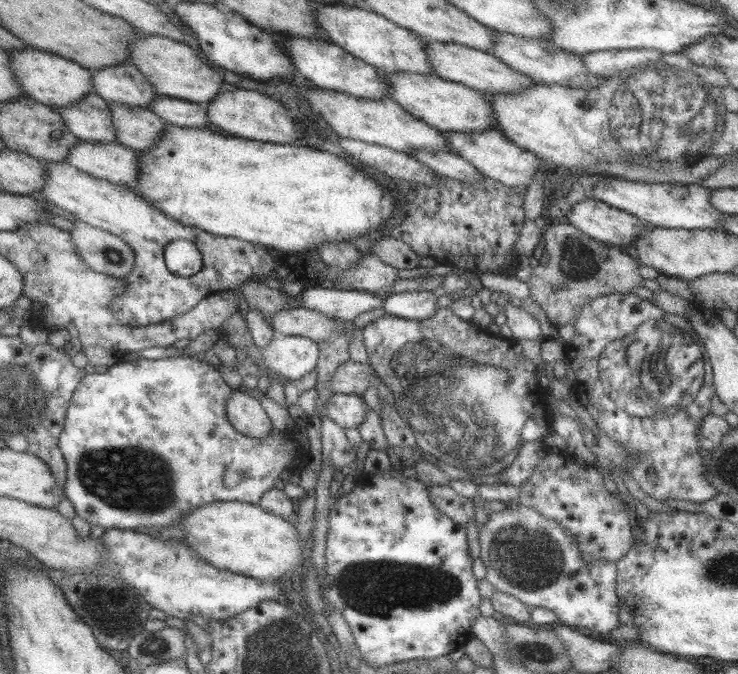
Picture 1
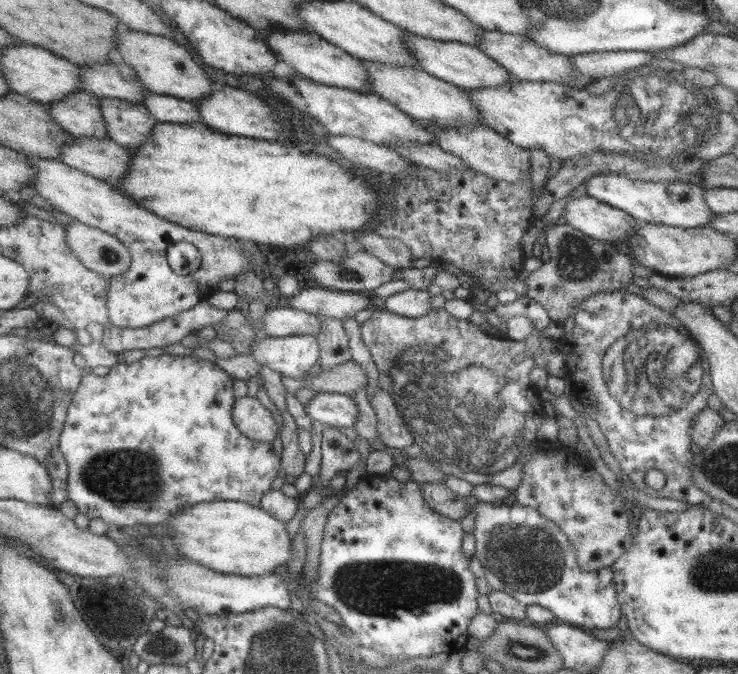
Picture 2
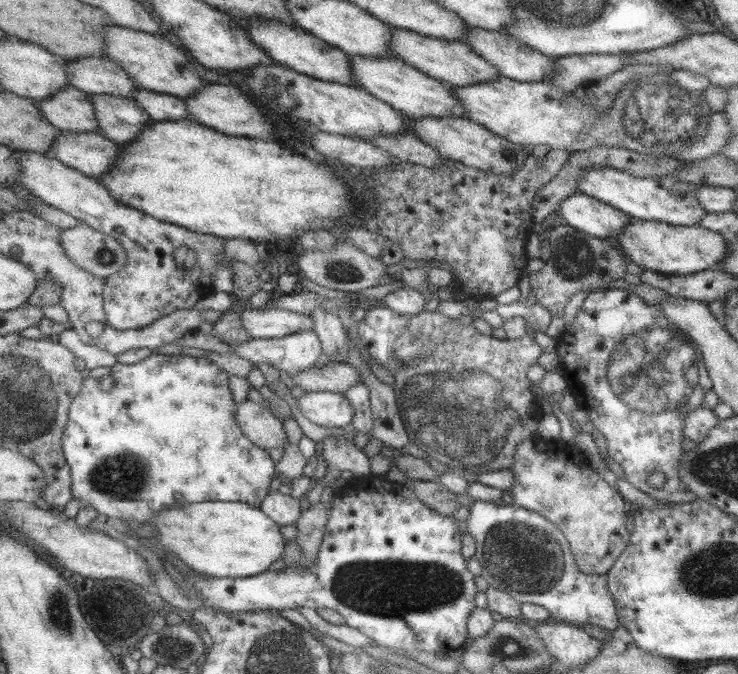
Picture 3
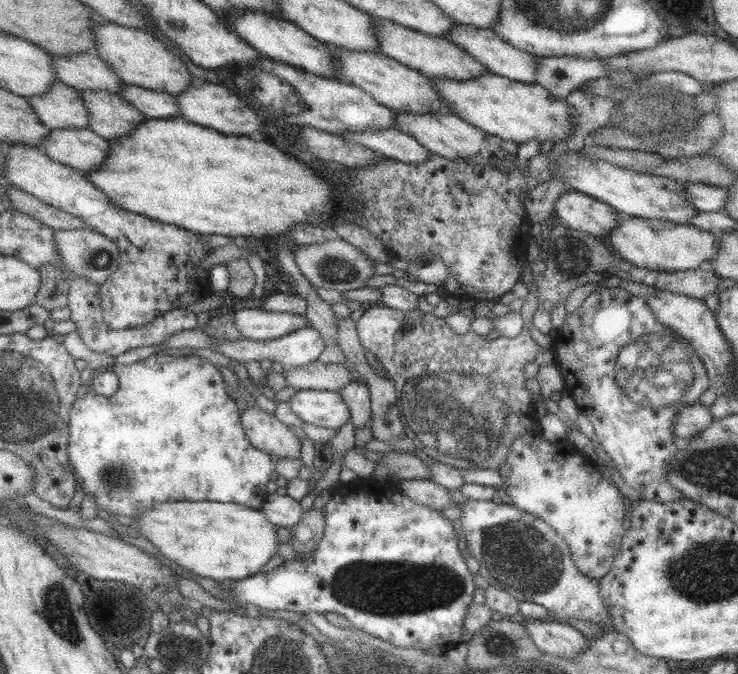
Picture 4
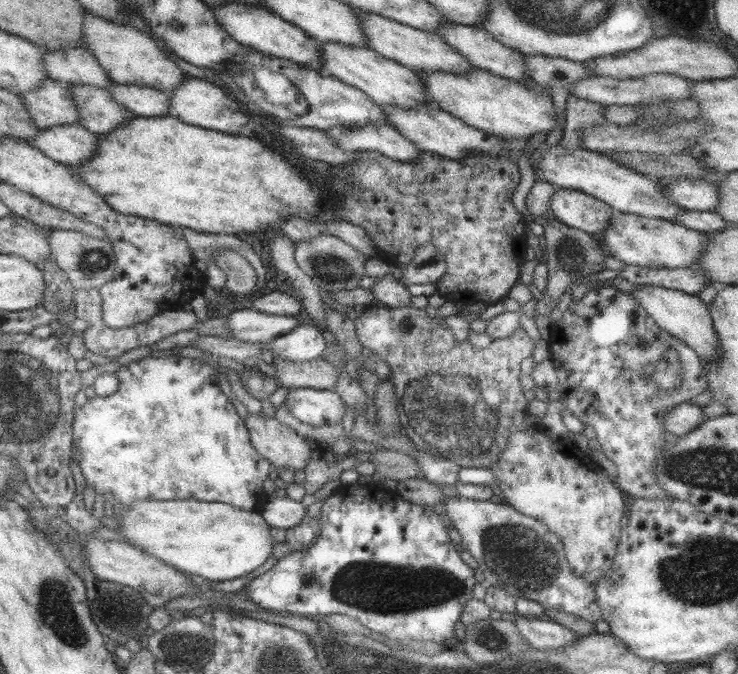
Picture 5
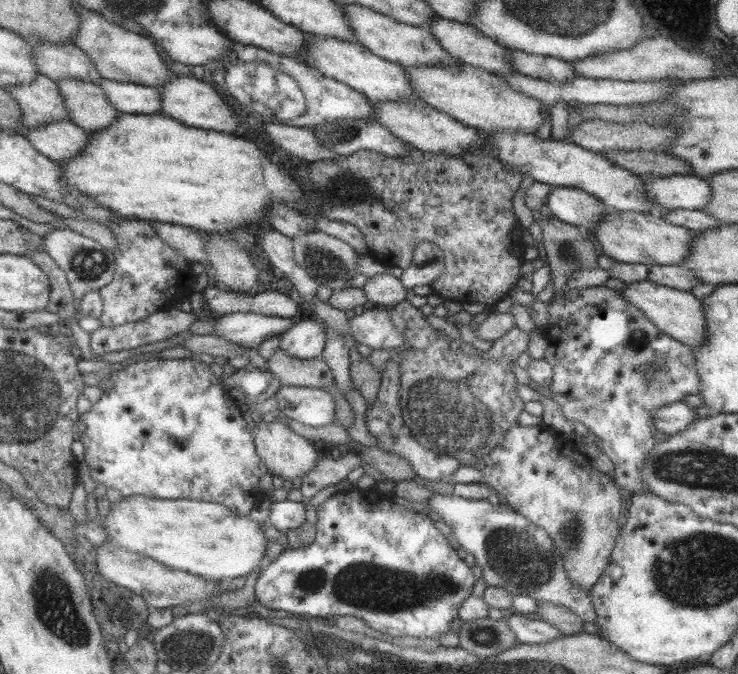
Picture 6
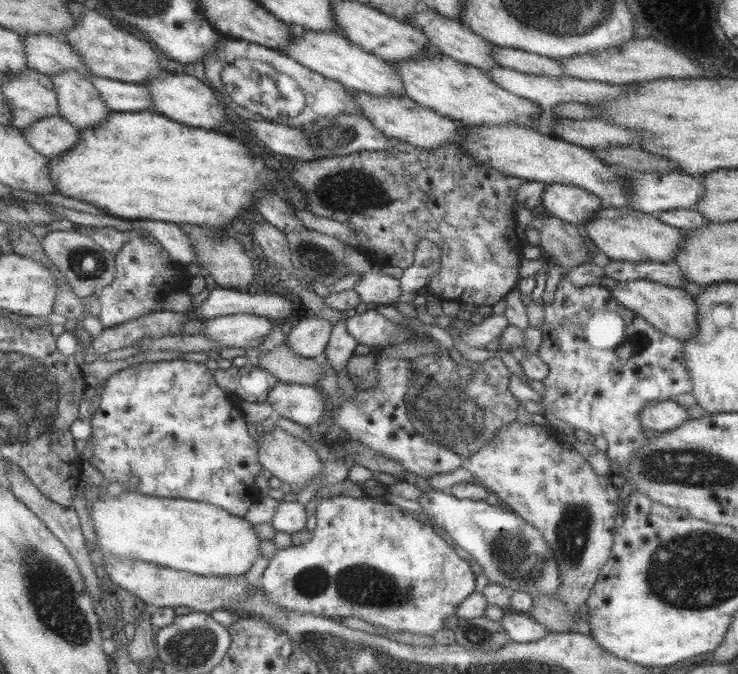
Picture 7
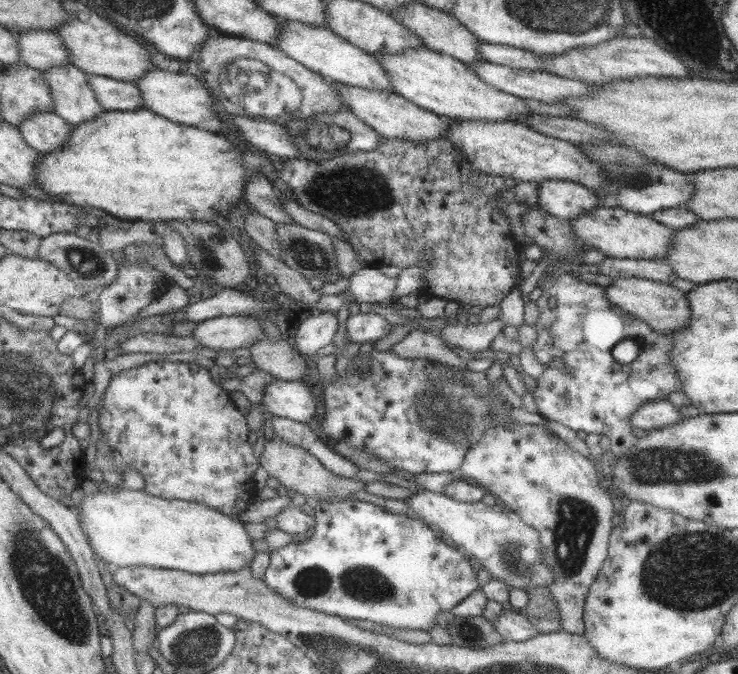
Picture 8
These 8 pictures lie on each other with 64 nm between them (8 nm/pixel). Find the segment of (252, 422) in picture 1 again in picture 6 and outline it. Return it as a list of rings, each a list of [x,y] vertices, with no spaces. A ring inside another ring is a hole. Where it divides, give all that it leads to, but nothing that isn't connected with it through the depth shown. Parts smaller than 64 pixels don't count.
[[[259,422],[255,424],[255,430],[253,430],[253,442],[255,442],[255,450],[257,450],[257,456],[261,458],[261,462],[267,466],[267,470],[273,474],[273,476],[279,476],[287,482],[291,482],[293,478],[303,478],[307,476],[317,460],[321,458],[323,450],[319,446],[313,446],[311,440],[295,434],[289,430],[289,426],[285,426],[283,422],[271,422],[271,424],[265,424],[265,422]]]

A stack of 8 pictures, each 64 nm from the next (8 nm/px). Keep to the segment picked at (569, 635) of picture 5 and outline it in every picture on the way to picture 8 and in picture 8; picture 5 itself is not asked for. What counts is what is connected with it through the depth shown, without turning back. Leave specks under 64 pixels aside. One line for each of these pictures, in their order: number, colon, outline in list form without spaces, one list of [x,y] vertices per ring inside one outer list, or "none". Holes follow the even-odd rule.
6: [[[523,614],[509,616],[507,626],[519,644],[543,644],[561,636],[561,632],[555,626]]]
7: [[[505,612],[501,618],[501,628],[507,632],[511,642],[531,642],[549,634],[549,630],[541,624],[535,624],[529,614],[519,612]]]
8: [[[503,606],[501,614],[491,624],[503,640],[521,642],[521,640],[529,640],[529,638],[537,636],[537,630],[527,620],[527,616],[523,616],[519,610],[513,610],[509,606]]]

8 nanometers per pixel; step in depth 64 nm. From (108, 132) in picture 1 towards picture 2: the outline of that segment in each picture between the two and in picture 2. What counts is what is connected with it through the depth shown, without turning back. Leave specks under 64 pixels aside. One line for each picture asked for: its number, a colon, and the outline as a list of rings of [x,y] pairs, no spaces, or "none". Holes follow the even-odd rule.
2: [[[75,90],[57,102],[49,102],[47,110],[55,124],[59,124],[61,130],[69,132],[71,136],[107,138],[107,128],[101,116],[99,102],[101,100],[97,96]]]

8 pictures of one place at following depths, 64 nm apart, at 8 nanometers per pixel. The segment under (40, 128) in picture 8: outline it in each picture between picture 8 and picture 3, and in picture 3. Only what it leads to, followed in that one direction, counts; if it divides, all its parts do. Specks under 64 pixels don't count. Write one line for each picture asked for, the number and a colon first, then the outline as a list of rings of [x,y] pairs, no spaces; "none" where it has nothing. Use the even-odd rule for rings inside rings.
3: [[[61,132],[51,144],[47,156],[75,168],[83,176],[103,176],[117,160],[119,144],[97,132]]]
4: [[[55,128],[41,140],[39,148],[59,164],[89,172],[103,164],[109,142],[89,128]]]
5: [[[57,124],[37,132],[31,144],[47,158],[71,168],[95,154],[99,136],[85,130],[81,124]]]
6: [[[53,120],[49,124],[27,130],[25,138],[41,156],[47,156],[53,162],[61,162],[77,156],[77,152],[85,148],[89,132],[77,128],[69,120]]]
7: [[[51,114],[35,120],[21,132],[23,138],[29,142],[29,146],[35,148],[35,152],[53,158],[53,156],[63,156],[63,152],[73,148],[77,144],[81,130],[73,128],[59,114]]]

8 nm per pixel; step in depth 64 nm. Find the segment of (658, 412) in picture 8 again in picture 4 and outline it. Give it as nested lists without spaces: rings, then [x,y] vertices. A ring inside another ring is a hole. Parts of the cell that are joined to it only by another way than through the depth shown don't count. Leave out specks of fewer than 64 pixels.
[[[699,402],[687,404],[673,418],[673,434],[683,440],[689,440],[697,436],[699,432],[703,432],[711,422],[713,418],[709,416],[707,406],[701,406]]]

